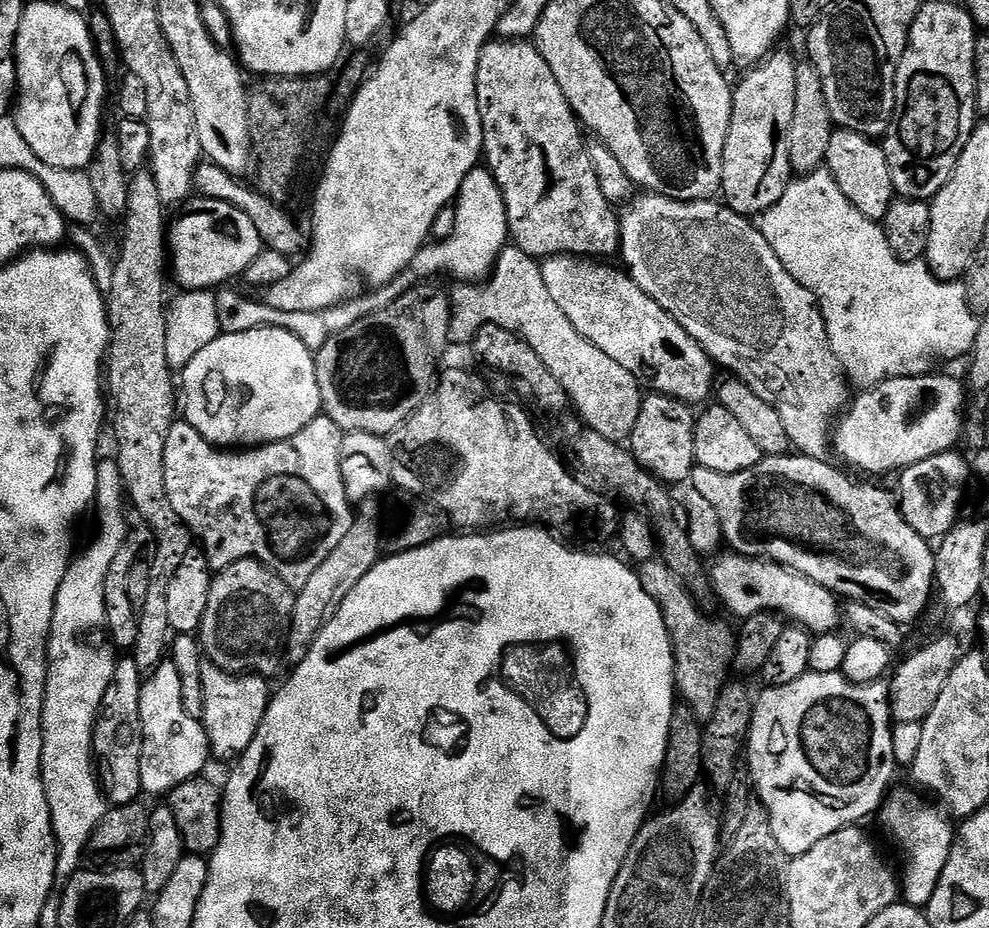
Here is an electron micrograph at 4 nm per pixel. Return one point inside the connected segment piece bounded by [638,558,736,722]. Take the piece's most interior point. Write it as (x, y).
(704, 649)

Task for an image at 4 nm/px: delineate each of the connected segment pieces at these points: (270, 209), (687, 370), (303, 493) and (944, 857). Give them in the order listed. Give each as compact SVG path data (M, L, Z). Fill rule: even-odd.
M211 162L201 163L196 170L195 191L199 193L205 200L217 200L218 202L226 202L230 206L234 206L238 210L242 210L242 214L246 214L246 218L250 218L250 222L254 222L254 226L260 235L261 245L269 252L277 252L289 258L296 258L307 249L310 240L298 225L292 221L292 216L281 205L275 204L273 200L268 200L261 196L255 187L240 184L237 177L232 176L229 172L224 172L217 164Z
M546 256L543 257L540 269L542 270L542 282L546 282L546 290L550 298L562 309L562 314L570 318L570 326L586 338L586 342L594 342L602 354L607 354L622 366L622 370L630 370L634 378L640 381L645 389L651 390L658 396L669 396L675 400L681 400L689 406L703 405L708 395L713 395L714 385L717 383L717 365L702 350L702 346L650 294L646 294L633 282L631 275L619 267L607 268L607 263L597 262L592 258L583 256Z
M319 414L298 434L284 441L247 450L221 450L204 440L187 422L172 425L170 434L166 434L166 494L178 518L198 541L198 548L200 544L199 551L213 573L239 560L257 560L293 590L306 586L310 574L330 558L330 550L352 529L354 504L344 485L340 465L344 435L330 417Z
M895 789L881 807L880 818L904 852L904 876L900 878L901 893L905 903L912 907L927 907L933 897L942 870L952 853L956 832L954 826L934 808L922 804L904 790Z

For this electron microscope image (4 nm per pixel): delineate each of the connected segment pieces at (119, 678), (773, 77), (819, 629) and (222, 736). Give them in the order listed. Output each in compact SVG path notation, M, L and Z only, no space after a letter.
M117 659L110 686L100 703L96 725L92 731L92 751L98 765L98 783L109 805L134 804L141 799L142 786L142 722L140 721L140 686L142 669L135 659Z
M776 50L768 59L757 64L755 68L745 71L740 85L735 85L732 94L732 117L730 130L726 134L726 150L722 166L723 203L734 209L740 216L759 218L763 216L782 194L786 194L789 184L794 179L790 164L790 126L794 119L794 86L797 61L792 60L788 52Z
M728 550L715 557L716 565L710 568L710 588L734 615L747 618L759 612L774 612L785 621L802 627L813 634L832 634L842 624L842 606L830 590L818 586L810 578L798 574L772 560L758 560L738 556Z
M204 662L200 666L204 715L202 723L208 735L208 746L213 757L235 761L254 742L254 734L268 709L269 681L263 676L233 676L218 666Z

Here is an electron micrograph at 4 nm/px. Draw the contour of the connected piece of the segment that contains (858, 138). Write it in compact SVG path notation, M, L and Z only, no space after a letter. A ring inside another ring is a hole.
M836 130L830 138L830 148L826 151L825 158L828 171L853 206L866 214L866 218L883 221L886 210L890 210L894 199L890 166L886 162L883 147L871 136Z

